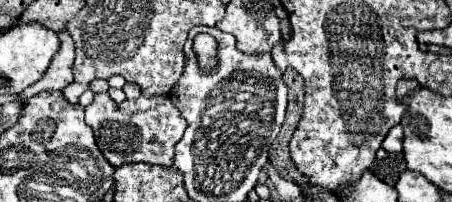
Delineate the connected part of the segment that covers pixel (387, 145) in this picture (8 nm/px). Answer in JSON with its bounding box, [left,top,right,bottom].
[382,125,404,153]

